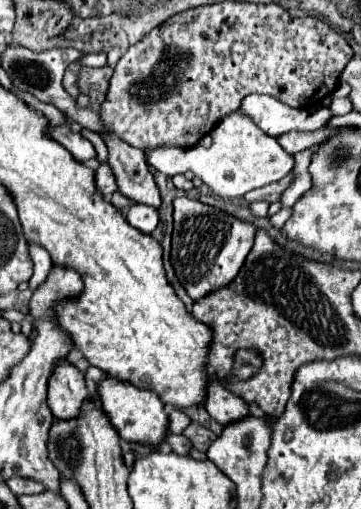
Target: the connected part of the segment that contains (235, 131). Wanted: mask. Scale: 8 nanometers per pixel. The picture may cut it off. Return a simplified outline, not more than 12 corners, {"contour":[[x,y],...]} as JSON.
{"contour":[[240,110],[210,148],[146,150],[166,176],[192,170],[222,198],[278,182],[294,168],[276,138]]}

